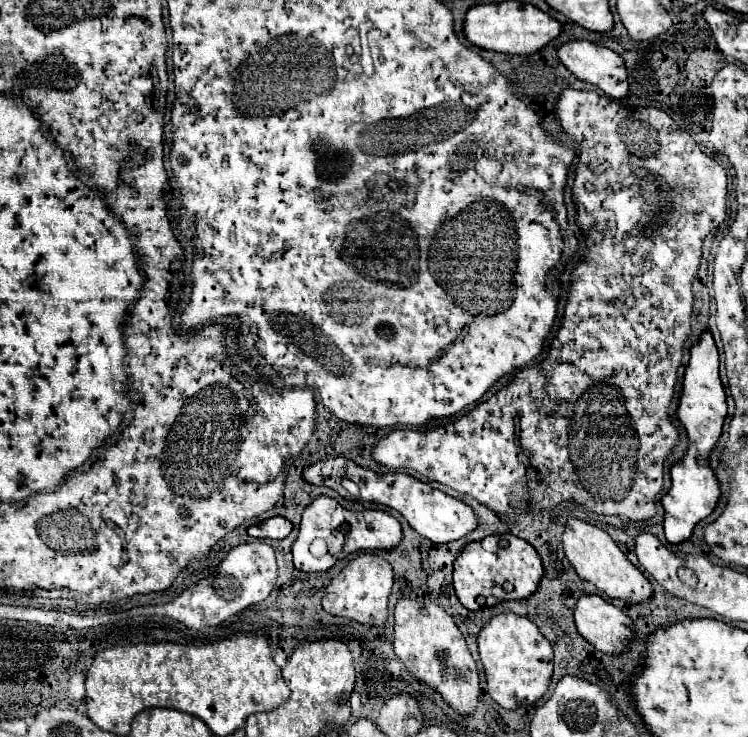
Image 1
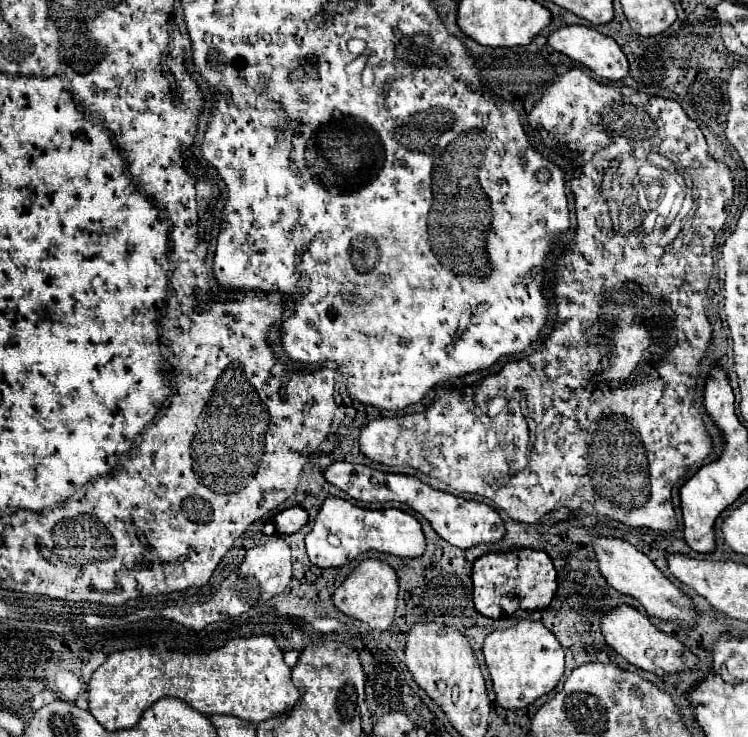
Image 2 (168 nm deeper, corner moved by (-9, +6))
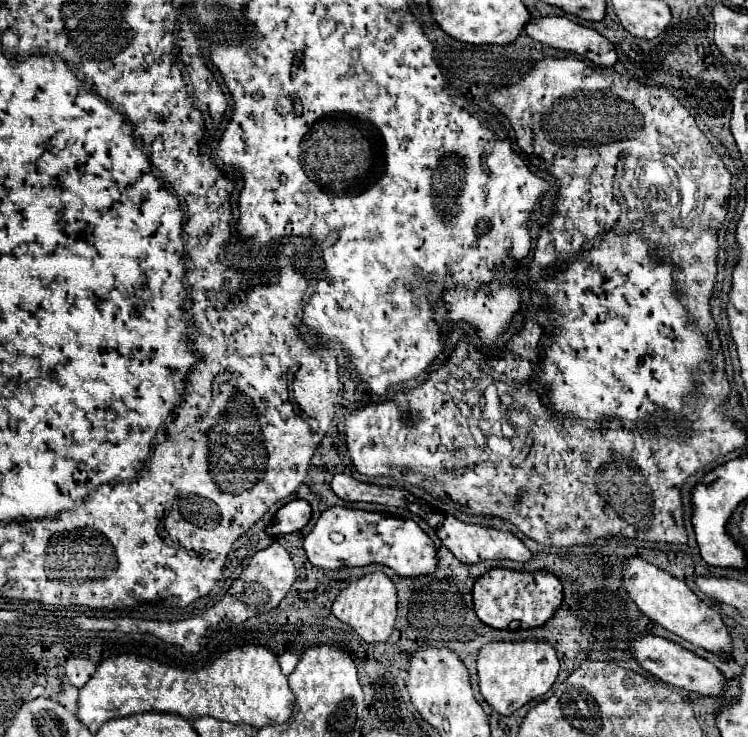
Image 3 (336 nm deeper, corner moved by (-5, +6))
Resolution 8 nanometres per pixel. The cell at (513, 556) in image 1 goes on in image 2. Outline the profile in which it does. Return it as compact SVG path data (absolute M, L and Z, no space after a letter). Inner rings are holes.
M514 548L506 552L490 552L476 558L472 566L474 606L482 616L500 618L516 610L542 610L550 604L556 590L556 570L544 550Z

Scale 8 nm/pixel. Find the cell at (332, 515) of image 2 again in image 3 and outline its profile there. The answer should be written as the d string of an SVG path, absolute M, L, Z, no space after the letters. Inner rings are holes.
M332 506L320 516L314 530L304 538L304 550L308 554L308 560L318 568L382 564L404 578L430 576L438 568L434 542L422 532L422 528L414 520L402 520L394 516L384 516L380 512L366 512L342 506ZM330 532L342 532L344 542L332 544Z

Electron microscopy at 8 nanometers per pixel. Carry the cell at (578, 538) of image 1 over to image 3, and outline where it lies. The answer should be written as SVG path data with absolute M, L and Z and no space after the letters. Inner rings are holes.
M628 558L624 564L624 586L630 598L634 598L634 602L638 604L638 608L650 620L664 626L668 632L674 632L686 642L704 648L712 654L722 654L722 656L732 654L732 638L722 616L708 604L704 604L682 580L644 562L642 558Z

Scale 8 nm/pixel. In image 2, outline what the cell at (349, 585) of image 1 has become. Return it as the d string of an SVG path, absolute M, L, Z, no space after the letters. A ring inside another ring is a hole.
M368 558L368 560L362 560L350 572L350 576L336 588L332 600L340 612L366 622L374 630L388 630L394 620L396 596L398 596L398 576L394 568L384 560Z

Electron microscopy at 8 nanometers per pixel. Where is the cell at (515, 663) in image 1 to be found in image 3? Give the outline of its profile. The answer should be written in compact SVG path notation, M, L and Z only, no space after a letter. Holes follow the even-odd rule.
M490 642L478 654L482 698L502 716L514 714L532 698L544 696L558 676L558 658L546 642Z

